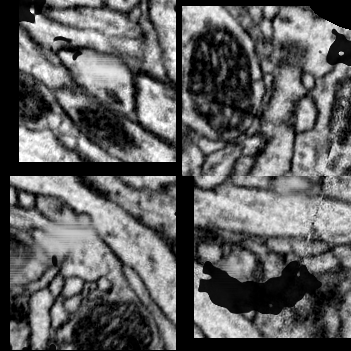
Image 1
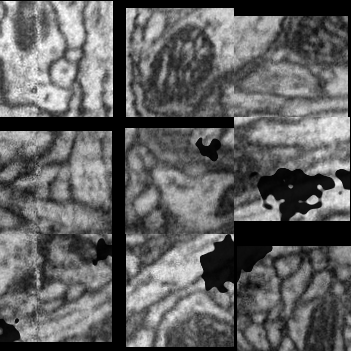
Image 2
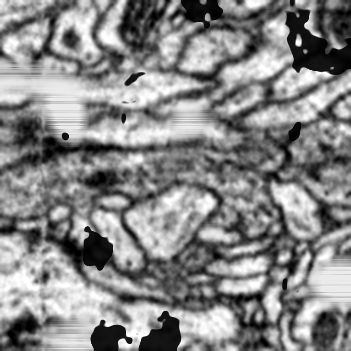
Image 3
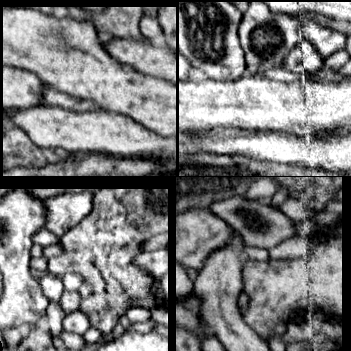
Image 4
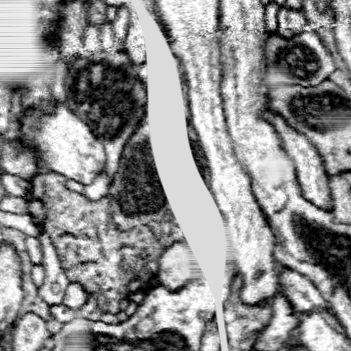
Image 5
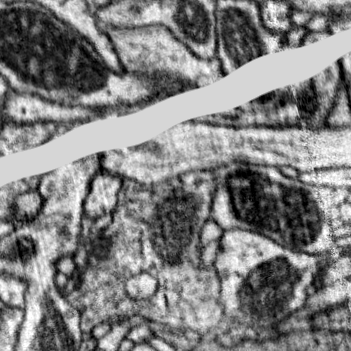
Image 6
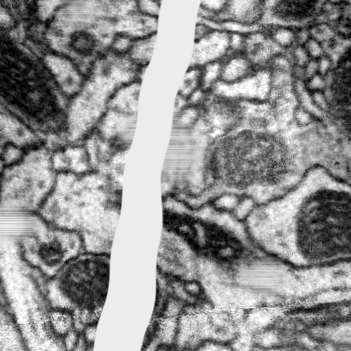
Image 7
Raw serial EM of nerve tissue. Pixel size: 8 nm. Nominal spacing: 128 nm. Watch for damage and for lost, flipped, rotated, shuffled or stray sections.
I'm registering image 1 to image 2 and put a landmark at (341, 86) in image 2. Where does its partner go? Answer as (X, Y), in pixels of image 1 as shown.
(64, 10)

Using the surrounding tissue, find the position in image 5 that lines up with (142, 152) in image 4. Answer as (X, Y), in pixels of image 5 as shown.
(231, 199)

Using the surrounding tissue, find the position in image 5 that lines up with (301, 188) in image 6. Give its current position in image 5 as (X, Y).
(134, 63)

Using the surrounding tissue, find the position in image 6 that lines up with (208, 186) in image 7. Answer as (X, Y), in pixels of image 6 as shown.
(191, 202)

